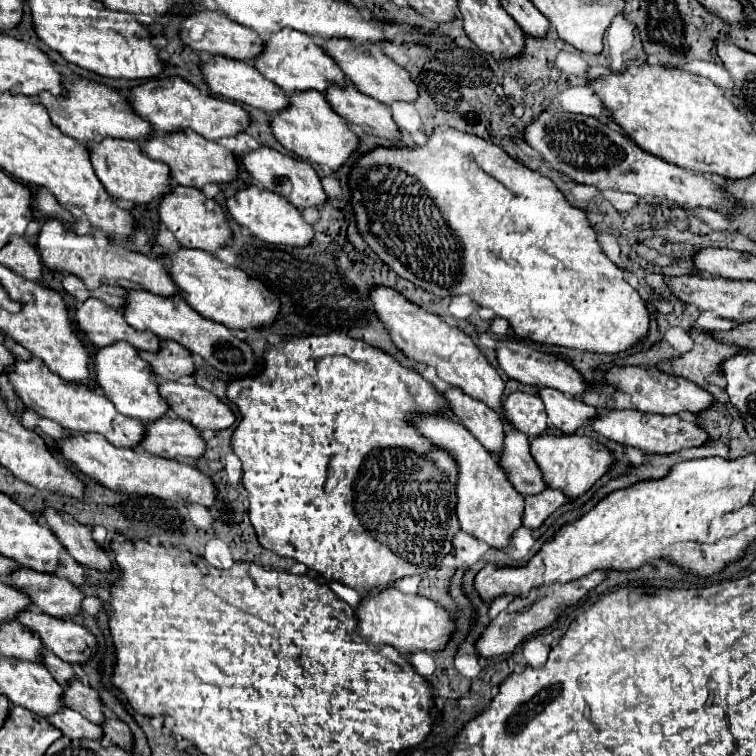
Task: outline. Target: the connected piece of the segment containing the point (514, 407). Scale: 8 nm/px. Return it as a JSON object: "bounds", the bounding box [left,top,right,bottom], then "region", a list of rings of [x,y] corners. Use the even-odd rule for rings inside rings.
{"bounds":[502,392,548,436],"region":[[[512,392],[502,402],[504,418],[508,418],[508,424],[526,436],[540,436],[548,428],[548,418],[544,412],[544,404],[540,396],[524,394],[524,392]]]}

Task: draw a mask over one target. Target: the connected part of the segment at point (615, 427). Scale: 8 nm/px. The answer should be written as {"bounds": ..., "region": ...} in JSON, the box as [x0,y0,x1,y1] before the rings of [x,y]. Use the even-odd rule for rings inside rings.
{"bounds":[590,408,708,454],"region":[[[628,408],[604,410],[604,412],[600,412],[600,416],[596,416],[590,422],[590,426],[598,434],[606,436],[608,440],[614,440],[624,446],[636,446],[650,454],[668,454],[668,452],[678,452],[682,448],[700,446],[708,438],[708,434],[694,420],[690,422],[690,420],[682,420],[676,414],[664,416],[664,414],[648,414],[648,412],[640,412],[640,410],[628,410]]]}

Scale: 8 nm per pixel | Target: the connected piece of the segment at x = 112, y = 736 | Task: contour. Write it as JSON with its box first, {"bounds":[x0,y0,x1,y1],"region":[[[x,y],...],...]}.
{"bounds":[100,716,132,750],"region":[[[104,716],[104,736],[100,738],[102,746],[110,746],[110,744],[118,744],[118,746],[126,746],[128,744],[128,750],[132,746],[132,732],[128,728],[126,722],[122,722],[120,718],[116,716]]]}

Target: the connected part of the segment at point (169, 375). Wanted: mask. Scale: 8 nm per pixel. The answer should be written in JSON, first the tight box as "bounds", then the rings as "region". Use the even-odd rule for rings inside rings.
{"bounds":[140,340,194,380],"region":[[[160,340],[160,350],[156,354],[140,352],[140,356],[152,366],[160,380],[178,380],[180,376],[194,372],[192,354],[172,340]]]}

